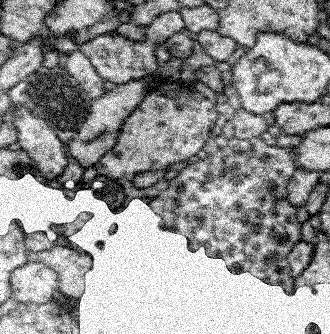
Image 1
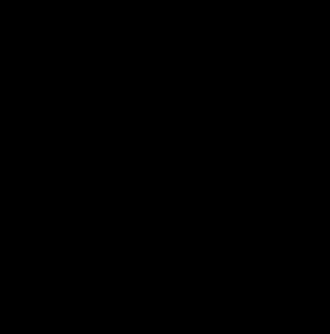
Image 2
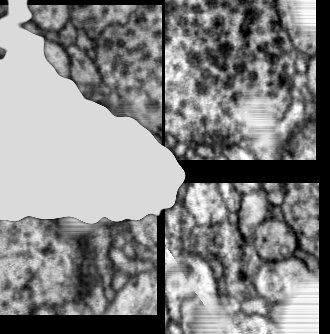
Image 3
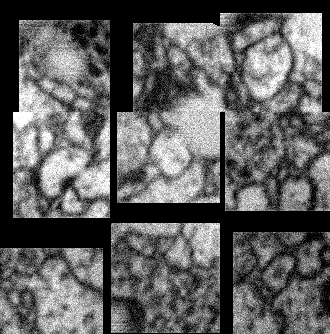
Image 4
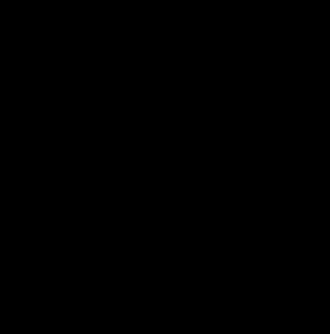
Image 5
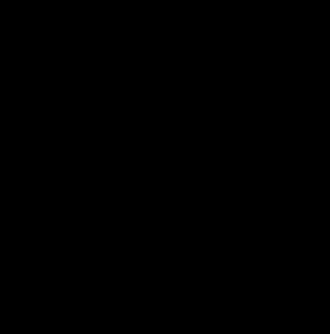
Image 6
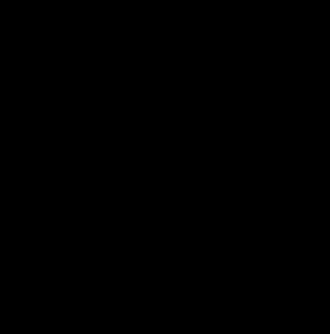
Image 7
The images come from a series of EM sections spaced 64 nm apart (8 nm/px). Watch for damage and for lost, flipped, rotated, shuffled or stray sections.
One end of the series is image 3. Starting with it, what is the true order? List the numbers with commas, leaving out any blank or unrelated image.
3, 1, 4

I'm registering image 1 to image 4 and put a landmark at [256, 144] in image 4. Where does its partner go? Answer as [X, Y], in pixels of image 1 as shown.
[249, 167]

